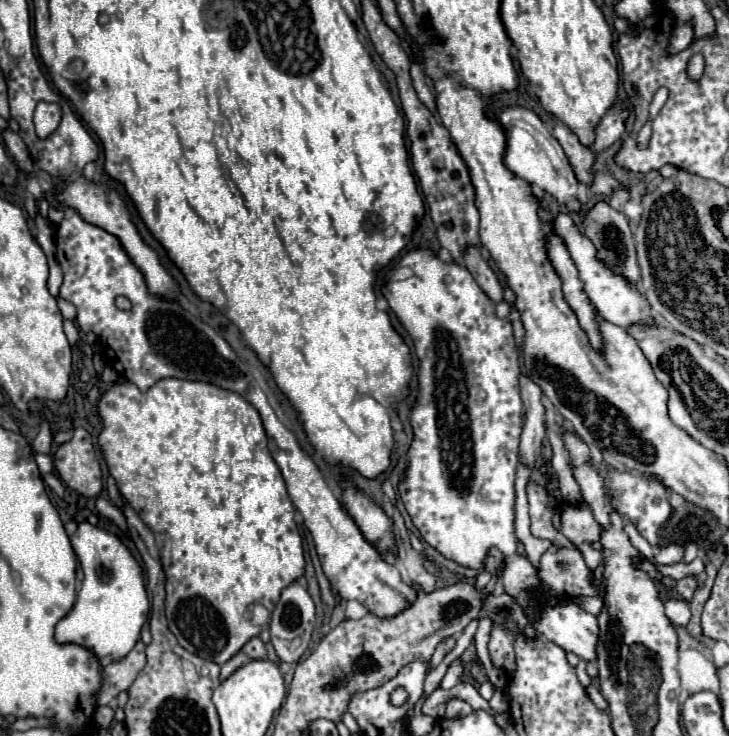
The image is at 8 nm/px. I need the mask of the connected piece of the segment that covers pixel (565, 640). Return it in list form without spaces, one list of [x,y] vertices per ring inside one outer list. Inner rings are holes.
[[[574,601],[556,607],[542,605],[534,625],[538,633],[560,645],[564,651],[570,651],[588,663],[596,661],[596,643],[600,635],[598,619]]]

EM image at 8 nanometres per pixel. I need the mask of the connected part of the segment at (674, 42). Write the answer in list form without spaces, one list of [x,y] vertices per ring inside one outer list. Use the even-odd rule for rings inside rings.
[[[680,25],[678,29],[674,29],[674,33],[672,33],[672,37],[670,37],[668,53],[670,53],[670,55],[676,55],[676,53],[684,51],[684,49],[692,43],[692,37],[694,37],[692,25]]]

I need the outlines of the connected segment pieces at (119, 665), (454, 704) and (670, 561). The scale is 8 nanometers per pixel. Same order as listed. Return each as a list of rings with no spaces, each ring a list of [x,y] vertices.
[[[138,641],[136,647],[124,655],[118,661],[112,661],[110,665],[104,667],[104,685],[98,697],[98,705],[108,705],[110,701],[116,699],[118,693],[126,691],[136,675],[140,673],[140,669],[146,665],[146,655],[144,655],[144,643]]]
[[[452,699],[452,701],[448,701],[448,705],[446,705],[444,717],[446,717],[446,719],[456,719],[456,717],[464,717],[464,715],[468,715],[468,713],[472,713],[472,707],[470,707],[466,701],[462,701],[462,699]]]
[[[668,543],[666,547],[658,549],[656,555],[654,555],[654,561],[658,565],[674,565],[674,563],[680,563],[682,557],[684,557],[684,545],[678,545],[678,543]]]

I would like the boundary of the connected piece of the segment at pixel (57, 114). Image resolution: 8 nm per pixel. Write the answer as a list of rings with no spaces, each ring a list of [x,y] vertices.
[[[40,101],[36,111],[34,111],[36,133],[40,137],[50,135],[56,129],[56,125],[60,123],[60,119],[62,119],[62,111],[60,111],[58,103],[44,103],[44,101]]]

